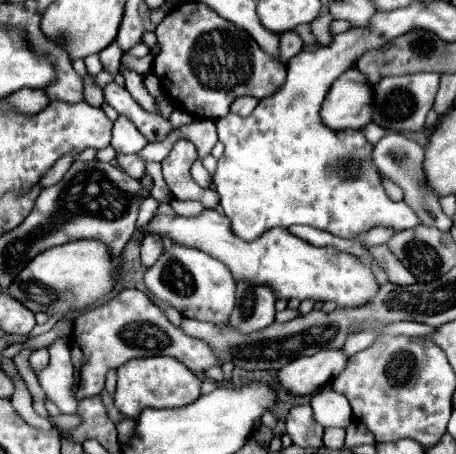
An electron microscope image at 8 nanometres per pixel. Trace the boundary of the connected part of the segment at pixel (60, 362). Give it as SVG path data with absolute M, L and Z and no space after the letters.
M58 338L50 344L50 364L40 370L38 382L44 388L46 396L64 412L64 408L78 408L70 386L72 386L72 362L70 362L70 346L64 338Z

